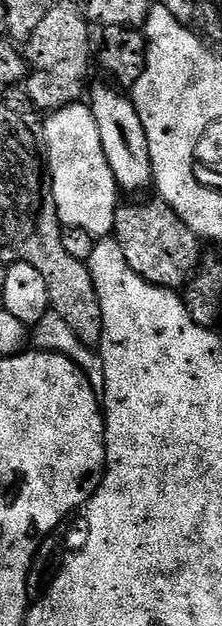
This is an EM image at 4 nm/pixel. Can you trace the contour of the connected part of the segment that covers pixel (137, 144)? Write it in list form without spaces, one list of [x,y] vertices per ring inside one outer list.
[[[107,85],[91,87],[90,105],[94,120],[98,124],[98,136],[102,136],[102,152],[106,152],[110,172],[114,172],[114,180],[121,191],[149,189],[153,185],[153,178],[146,128],[142,128],[142,120],[138,120],[138,112],[131,97],[121,92],[115,85]]]

